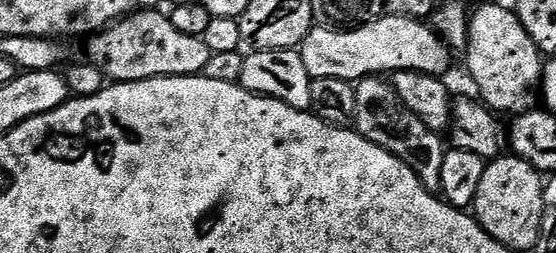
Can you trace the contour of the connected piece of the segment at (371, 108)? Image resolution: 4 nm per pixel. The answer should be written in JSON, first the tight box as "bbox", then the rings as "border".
{"bbox":[352,77,444,193],"border":[[[367,77],[355,86],[356,117],[352,127],[358,134],[363,135],[372,145],[392,153],[404,165],[408,165],[418,174],[418,180],[431,193],[441,192],[440,165],[444,165],[444,143],[440,140],[439,132],[430,131],[428,125],[416,113],[412,113],[400,101],[389,82],[382,77]]]}

